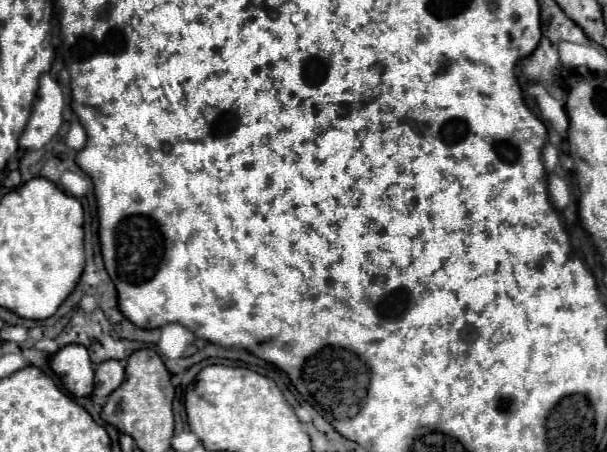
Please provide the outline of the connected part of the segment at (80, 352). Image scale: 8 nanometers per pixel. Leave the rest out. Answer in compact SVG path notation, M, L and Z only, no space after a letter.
M69 344L69 346L61 348L57 354L53 354L51 368L73 396L91 396L93 394L95 372L93 372L89 352L85 346Z

